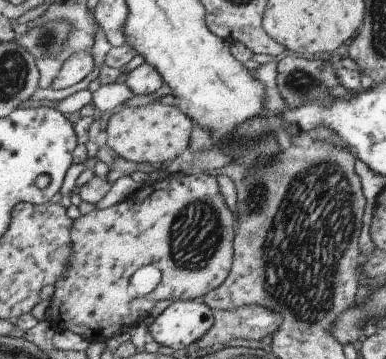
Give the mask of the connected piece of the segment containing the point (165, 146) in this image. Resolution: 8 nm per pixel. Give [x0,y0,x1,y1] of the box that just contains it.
[105,101,193,165]

